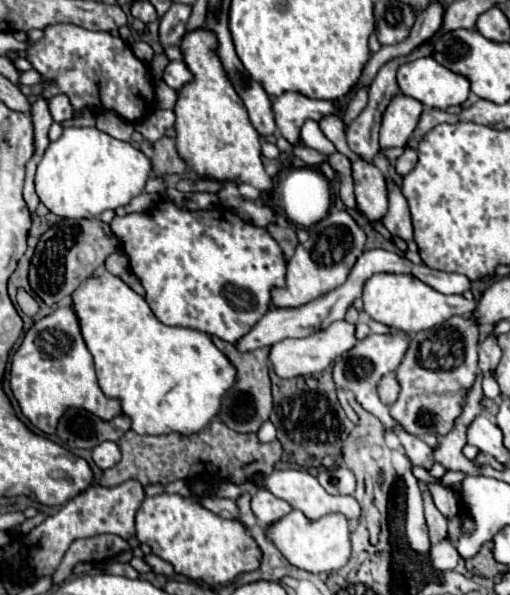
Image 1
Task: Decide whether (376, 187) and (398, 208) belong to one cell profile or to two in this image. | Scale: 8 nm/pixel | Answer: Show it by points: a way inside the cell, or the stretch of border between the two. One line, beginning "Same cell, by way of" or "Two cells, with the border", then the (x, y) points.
Two cells, with the border (381, 221), (382, 217), (386, 216), (389, 205), (386, 191), (386, 183), (388, 179)

